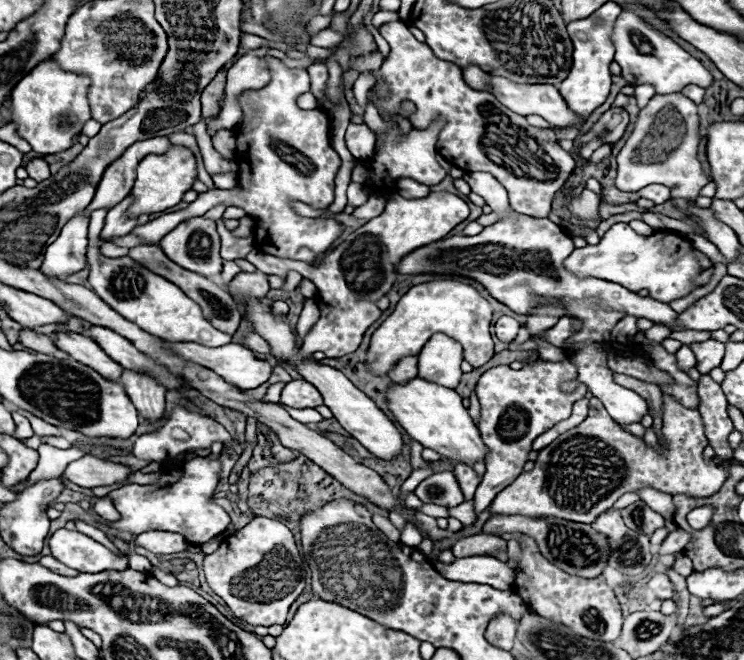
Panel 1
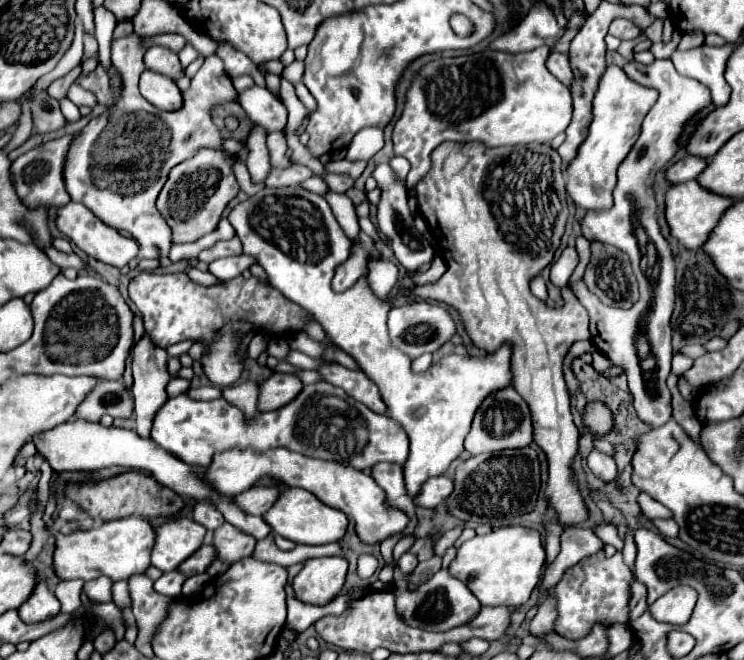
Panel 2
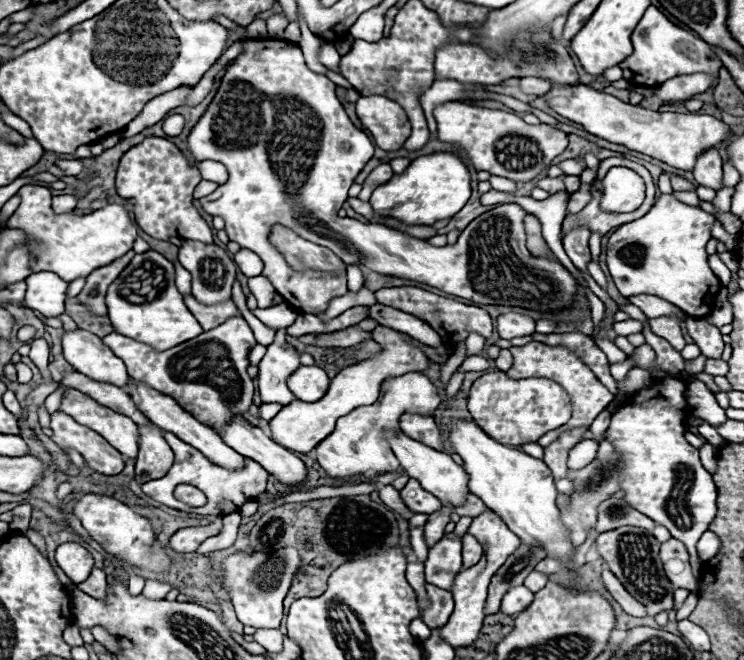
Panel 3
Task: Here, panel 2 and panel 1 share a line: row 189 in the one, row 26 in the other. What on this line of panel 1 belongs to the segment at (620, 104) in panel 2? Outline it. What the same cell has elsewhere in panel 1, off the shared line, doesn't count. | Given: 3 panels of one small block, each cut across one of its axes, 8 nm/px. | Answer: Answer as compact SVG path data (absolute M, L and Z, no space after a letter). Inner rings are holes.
M606 2L592 16L582 18L582 20L572 20L566 26L568 36L574 44L574 62L572 62L568 78L560 84L560 94L566 98L570 110L574 110L576 114L580 114L584 118L588 118L608 98L610 76L612 76L610 64L614 62L614 52L616 52L610 36L612 36L614 22L620 16L620 12L622 12L622 8L616 2Z

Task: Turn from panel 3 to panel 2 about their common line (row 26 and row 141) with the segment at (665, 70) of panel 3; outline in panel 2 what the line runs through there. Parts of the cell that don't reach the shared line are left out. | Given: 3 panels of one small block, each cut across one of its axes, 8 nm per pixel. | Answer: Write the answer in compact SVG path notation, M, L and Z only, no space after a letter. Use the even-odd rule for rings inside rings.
M632 60L622 70L630 80L658 90L658 100L642 120L642 132L618 168L612 208L588 210L582 220L582 234L590 242L608 242L630 256L636 278L640 280L640 300L630 310L608 308L596 296L592 296L584 280L574 282L572 292L590 314L590 334L594 346L628 376L628 388L634 396L634 408L640 420L648 422L652 428L658 428L672 416L672 394L666 386L666 378L670 374L670 360L674 356L670 344L670 318L676 302L676 262L668 240L660 232L656 216L658 202L652 186L656 174L676 156L686 124L712 100L708 88L692 78L680 76L670 60L654 60L650 66Z

